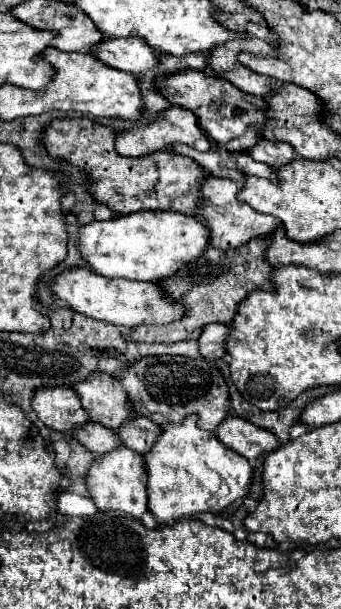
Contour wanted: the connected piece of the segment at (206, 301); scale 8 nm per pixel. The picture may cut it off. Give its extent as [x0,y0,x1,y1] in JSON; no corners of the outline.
[126,237,274,343]

